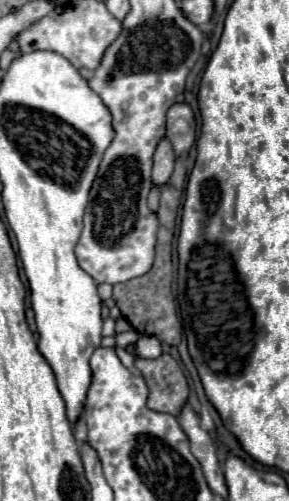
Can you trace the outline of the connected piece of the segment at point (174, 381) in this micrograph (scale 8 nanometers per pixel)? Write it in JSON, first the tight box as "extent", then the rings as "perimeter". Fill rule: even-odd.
{"extent":[135,354,189,416],"perimeter":[[[161,354],[157,360],[135,360],[135,368],[143,374],[149,386],[147,406],[155,412],[169,412],[179,416],[187,404],[189,384],[169,354]]]}

